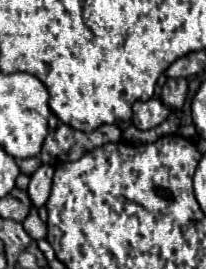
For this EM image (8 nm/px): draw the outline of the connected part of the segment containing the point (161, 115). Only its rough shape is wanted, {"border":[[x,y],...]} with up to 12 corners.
{"border":[[160,98],[138,100],[132,106],[134,126],[150,130],[170,114]]}

